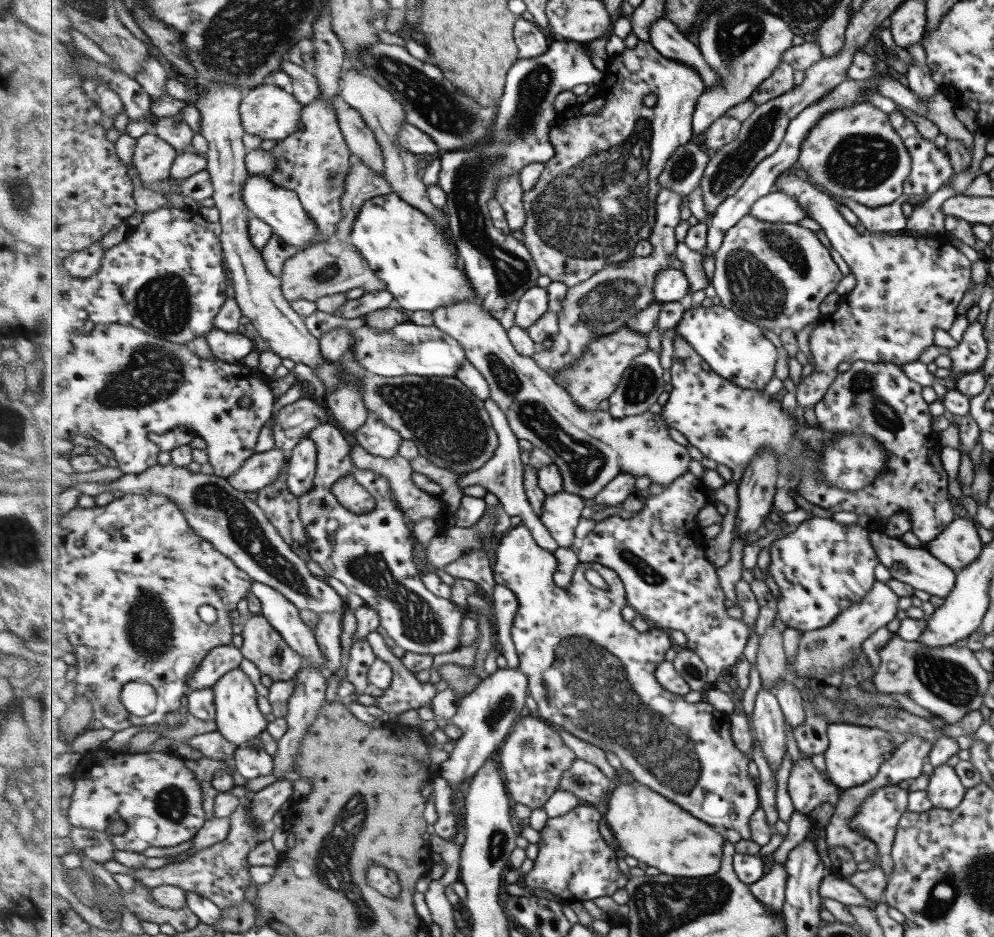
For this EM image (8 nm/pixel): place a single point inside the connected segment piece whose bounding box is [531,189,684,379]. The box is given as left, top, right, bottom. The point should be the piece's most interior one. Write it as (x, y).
(603, 305)

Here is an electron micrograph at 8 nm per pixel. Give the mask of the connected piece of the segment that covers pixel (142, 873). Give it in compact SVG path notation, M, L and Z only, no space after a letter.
M251 792L248 799L243 799L238 811L234 812L230 817L232 820L232 832L224 842L197 851L192 856L189 856L188 859L178 863L170 863L170 865L164 865L164 867L158 869L142 868L136 870L136 872L131 871L130 873L134 880L136 882L144 881L146 885L154 888L164 885L185 888L189 892L196 892L206 896L206 898L210 898L223 911L244 907L248 890L250 890L252 880L254 880L252 873L250 873L252 864L250 864L248 858L250 858L252 848L260 846L264 832L262 827L256 825L254 817L250 813L250 802L254 798L254 794L256 792Z

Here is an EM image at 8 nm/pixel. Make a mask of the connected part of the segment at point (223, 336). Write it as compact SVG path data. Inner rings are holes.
M216 328L206 336L206 339L214 356L231 363L243 362L256 348L254 339L246 333L228 332L224 329Z

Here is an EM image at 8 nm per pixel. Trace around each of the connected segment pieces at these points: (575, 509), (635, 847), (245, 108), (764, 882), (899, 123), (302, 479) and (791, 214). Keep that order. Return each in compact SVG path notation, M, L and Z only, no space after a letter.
M566 490L548 495L541 519L562 547L577 548L580 545L581 541L576 536L576 531L582 522L584 508L586 508L584 496Z
M627 777L615 785L604 810L604 819L620 842L619 849L622 853L629 854L638 861L646 862L649 866L655 866L662 873L670 876L709 877L722 870L722 860L724 860L724 850L726 850L724 830L702 820L701 817L694 816L693 812L687 811L677 801L662 795L652 787Z
M264 84L246 93L241 104L242 122L250 135L264 140L282 141L298 133L305 104L294 94L276 85Z
M771 862L768 872L760 881L750 884L750 890L762 900L763 904L769 906L776 913L784 913L784 905L787 902L787 889L790 873L786 862Z
M900 111L888 114L890 125L902 137L905 148L912 158L911 174L903 190L906 195L921 195L924 192L934 194L942 183L954 175L949 155L938 151L933 140L928 141L916 130L914 123Z
M310 435L303 437L290 454L289 485L290 490L298 495L298 498L308 495L314 487L319 464L318 456L320 447Z
M779 191L756 202L751 214L766 223L797 224L804 218L811 218L809 213L803 210L799 199Z

